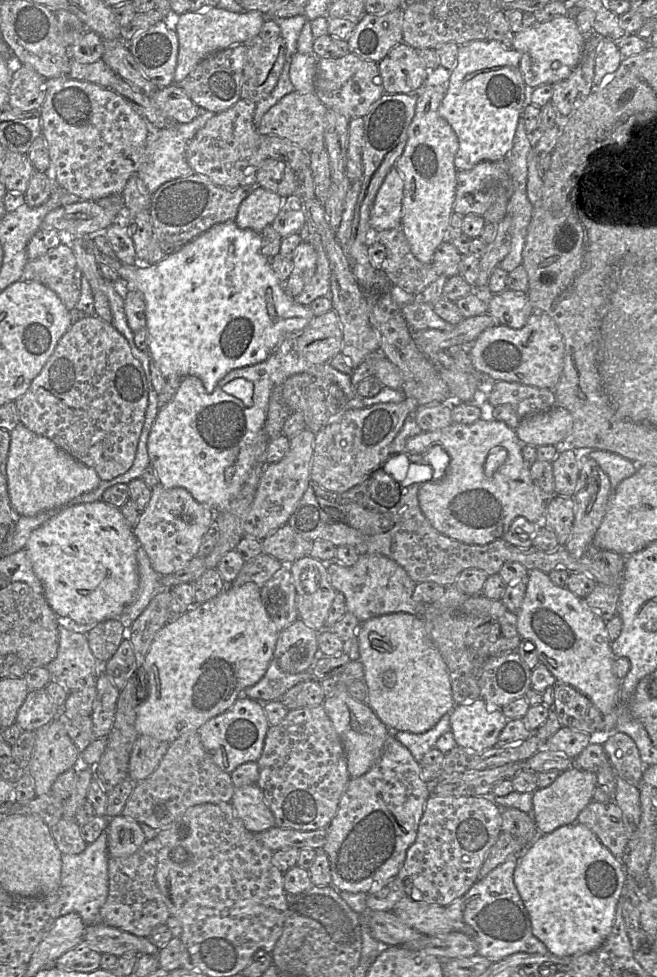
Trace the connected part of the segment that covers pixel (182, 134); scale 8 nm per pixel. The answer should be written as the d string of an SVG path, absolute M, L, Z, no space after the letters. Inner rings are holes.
M201 111L199 115L189 123L171 123L163 129L150 128L143 155L143 163L136 175L145 183L151 196L163 184L178 178L185 178L194 173L186 160L186 147L196 132L204 127L206 122L212 118L214 114L215 113L210 111Z

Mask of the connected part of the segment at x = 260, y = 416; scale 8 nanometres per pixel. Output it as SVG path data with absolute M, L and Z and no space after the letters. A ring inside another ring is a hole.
M273 352L261 363L230 371L219 381L212 393L206 392L197 376L188 375L182 379L173 399L159 409L147 440L150 465L163 487L186 489L198 503L212 510L213 515L227 508L270 441L264 435L264 425L273 387L271 376L276 369L277 354ZM237 378L244 378L253 383L253 404L250 407L223 389L227 383Z

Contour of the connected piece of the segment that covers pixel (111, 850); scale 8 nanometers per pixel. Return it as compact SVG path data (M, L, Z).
M122 814L110 818L107 833L108 854L112 857L128 857L138 851L146 841L139 823Z

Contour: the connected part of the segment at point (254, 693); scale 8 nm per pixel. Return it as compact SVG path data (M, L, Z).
M273 658L264 676L253 686L246 688L243 695L260 703L277 700L294 685L315 679L312 672L307 670L297 674L283 672Z

